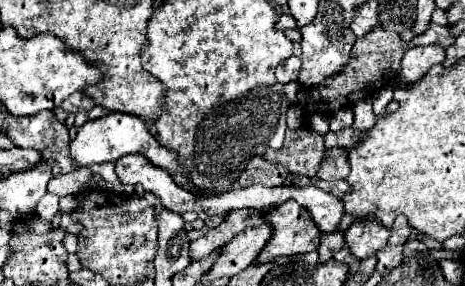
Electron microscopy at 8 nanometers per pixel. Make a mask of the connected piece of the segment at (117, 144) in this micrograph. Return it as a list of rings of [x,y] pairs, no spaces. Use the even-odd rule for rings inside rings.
[[[110,112],[98,120],[88,120],[82,128],[78,128],[76,138],[70,142],[70,154],[72,160],[78,166],[90,166],[90,164],[100,164],[100,162],[116,162],[118,158],[126,156],[126,154],[144,154],[154,166],[160,166],[164,170],[168,170],[174,178],[174,182],[178,182],[178,186],[194,192],[194,186],[190,186],[190,178],[186,174],[186,170],[178,164],[176,154],[168,148],[164,148],[152,134],[148,134],[146,122],[138,116],[130,116],[130,114],[120,114],[120,112]]]

